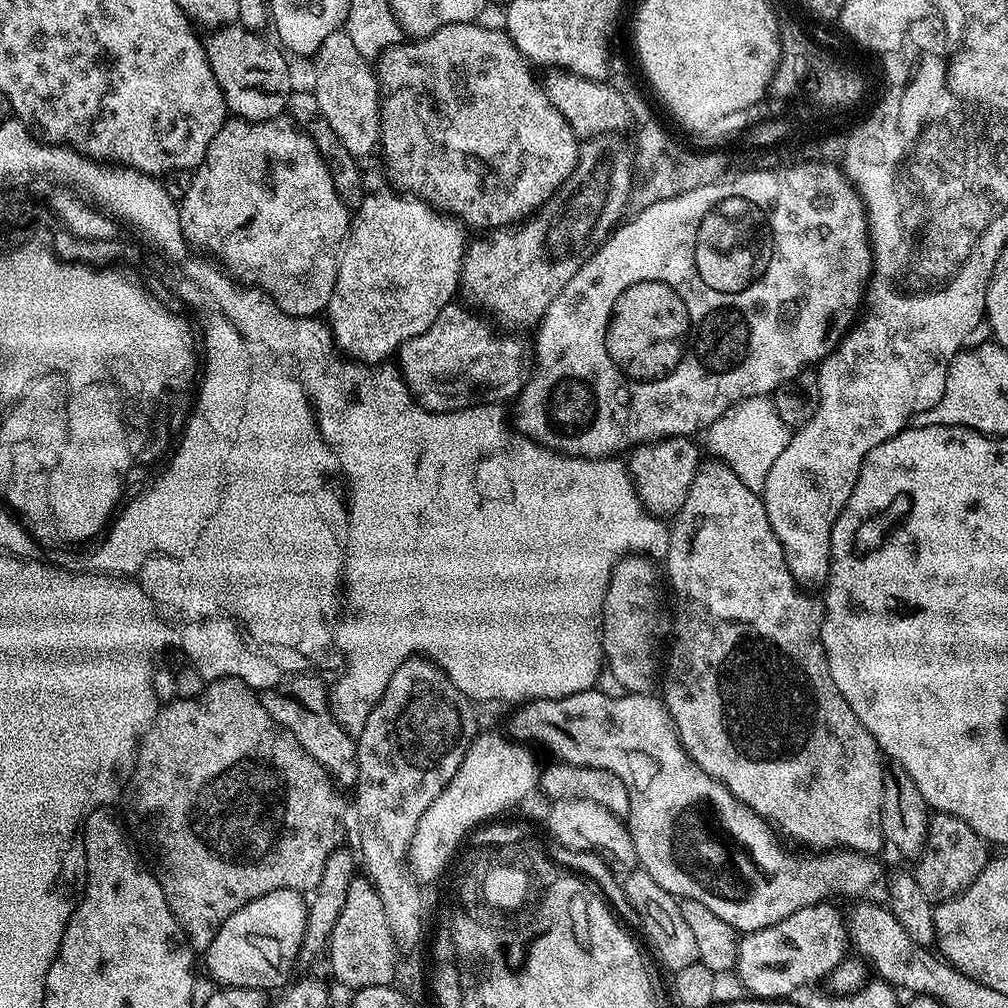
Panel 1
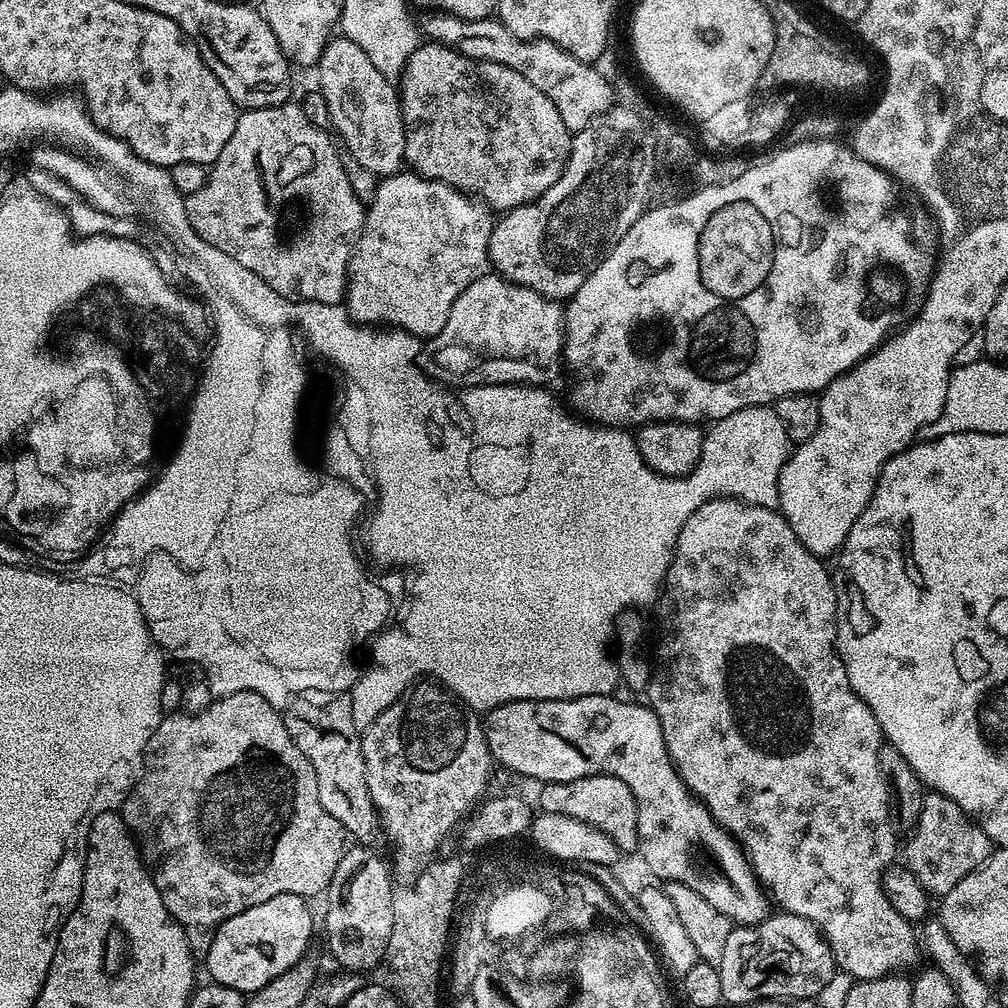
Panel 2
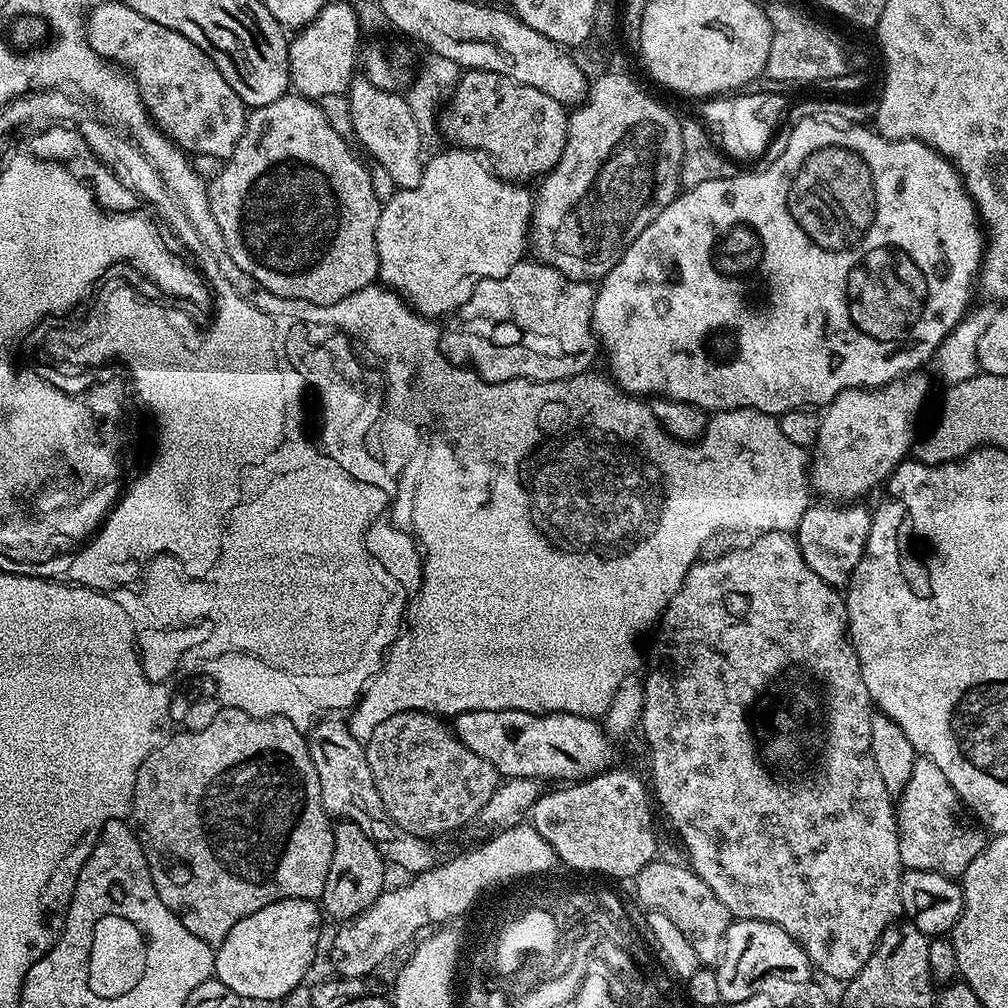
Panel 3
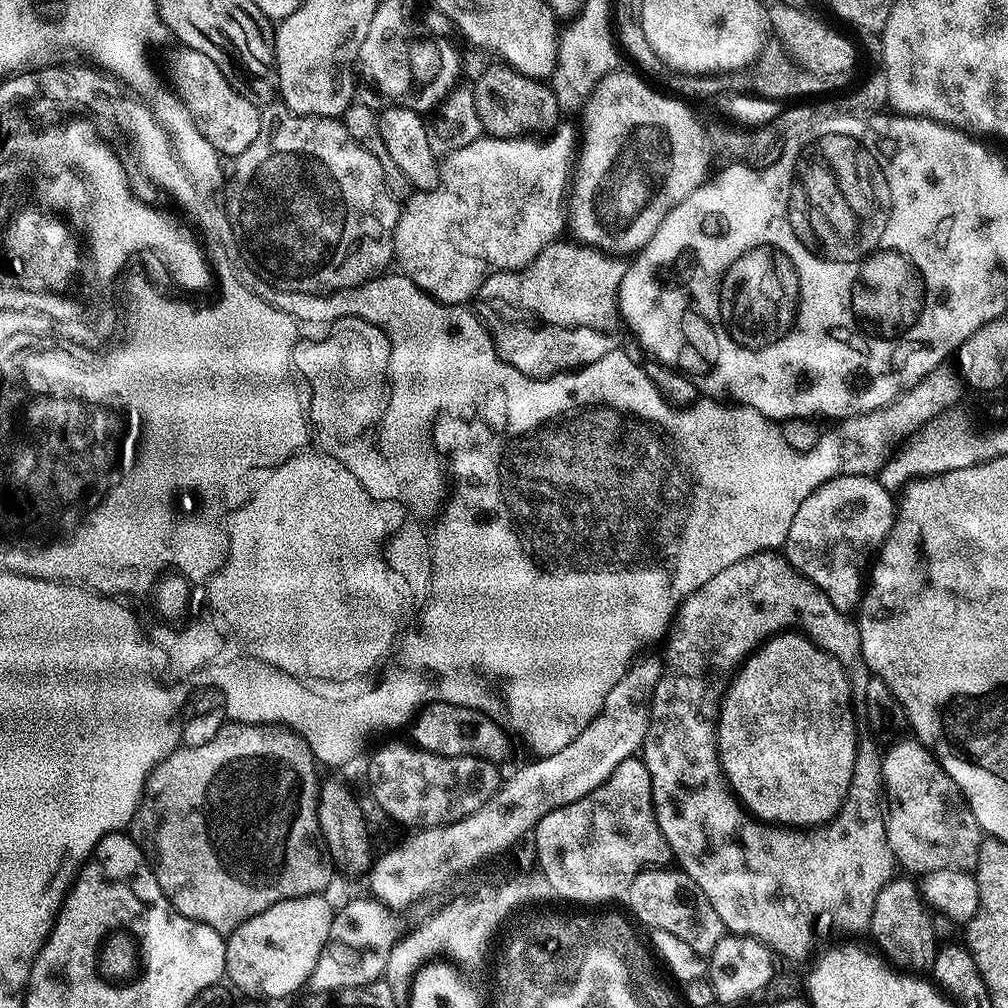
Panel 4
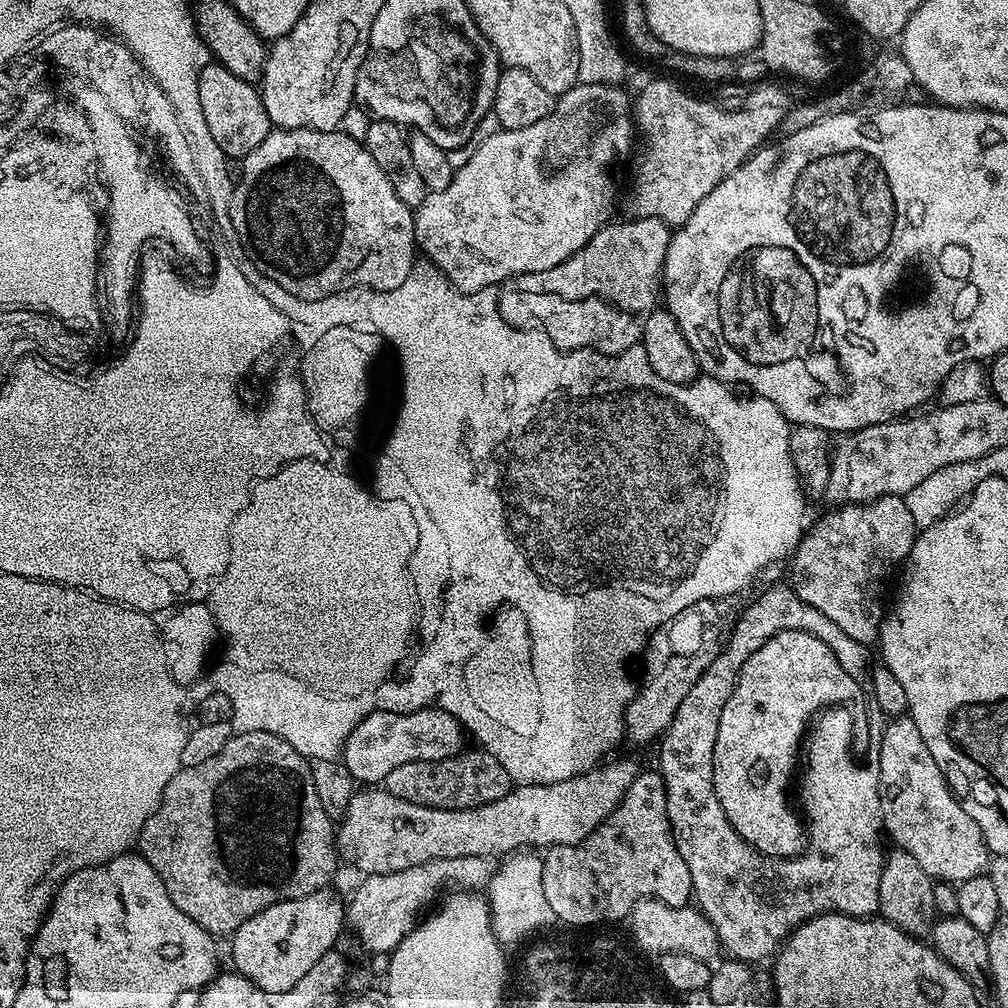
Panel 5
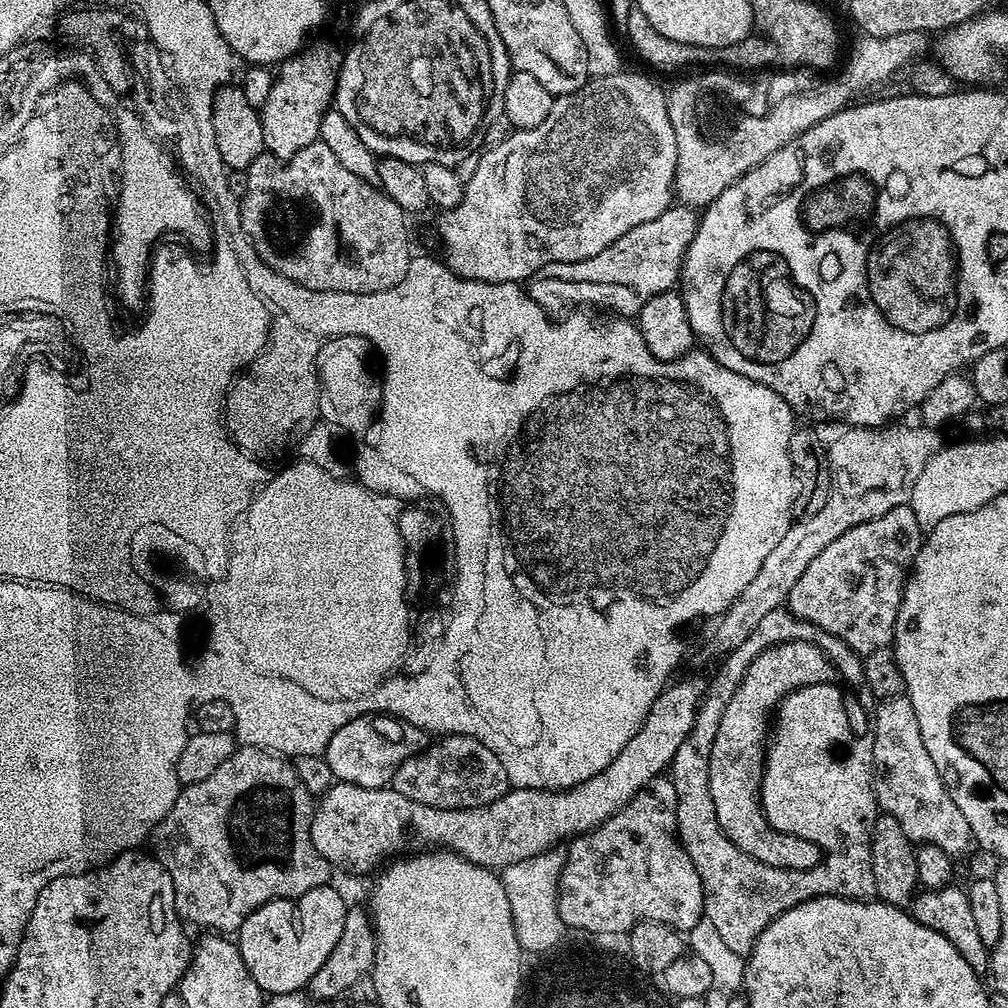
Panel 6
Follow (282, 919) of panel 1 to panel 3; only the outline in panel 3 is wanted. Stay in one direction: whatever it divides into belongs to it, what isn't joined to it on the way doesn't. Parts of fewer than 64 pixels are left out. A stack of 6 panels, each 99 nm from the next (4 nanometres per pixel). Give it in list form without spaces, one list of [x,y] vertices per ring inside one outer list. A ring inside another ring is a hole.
[[[279,900],[238,922],[214,952],[214,976],[245,1001],[280,1000],[288,996],[304,980],[312,959],[316,956],[316,943],[320,940],[322,912],[310,900]]]

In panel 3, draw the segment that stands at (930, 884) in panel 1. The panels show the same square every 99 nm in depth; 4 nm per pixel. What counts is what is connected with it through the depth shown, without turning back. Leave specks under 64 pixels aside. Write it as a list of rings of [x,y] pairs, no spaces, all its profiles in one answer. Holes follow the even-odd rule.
[[[917,755],[908,785],[899,793],[895,809],[900,863],[905,869],[934,871],[940,875],[960,878],[963,877],[966,866],[970,866],[970,862],[978,858],[978,854],[985,846],[985,829],[970,815],[969,809],[954,790],[954,786],[950,786],[950,778],[946,778],[946,774],[942,774],[942,770],[938,770],[938,766],[930,762],[930,758]]]

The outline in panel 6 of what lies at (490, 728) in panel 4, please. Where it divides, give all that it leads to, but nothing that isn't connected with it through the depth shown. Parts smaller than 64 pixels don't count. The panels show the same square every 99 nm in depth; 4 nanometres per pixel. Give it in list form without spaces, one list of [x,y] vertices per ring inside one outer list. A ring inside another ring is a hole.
[[[361,714],[345,719],[341,728],[331,729],[328,742],[322,749],[322,757],[337,781],[345,780],[367,788],[385,787],[389,783],[393,765],[410,754],[407,742],[388,741],[387,734],[376,729],[375,719],[375,715]]]

